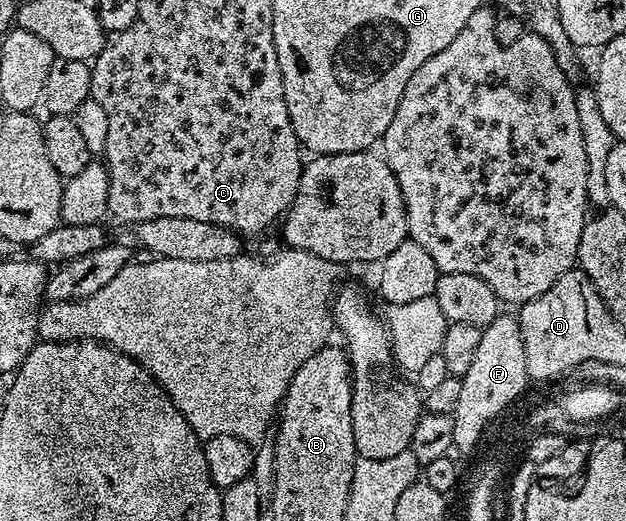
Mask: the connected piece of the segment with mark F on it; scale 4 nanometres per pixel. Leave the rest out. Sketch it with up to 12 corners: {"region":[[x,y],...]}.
{"region":[[519,322],[482,330],[461,379],[453,446],[474,454],[485,423],[529,378]]}

